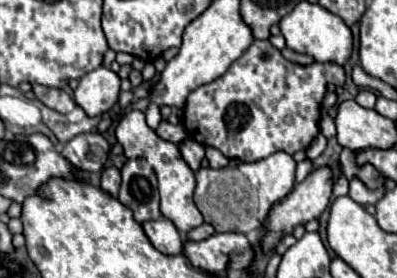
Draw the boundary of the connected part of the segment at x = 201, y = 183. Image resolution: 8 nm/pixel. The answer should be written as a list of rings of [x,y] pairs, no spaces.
[[[277,151],[267,159],[253,161],[253,163],[239,163],[229,165],[223,169],[201,167],[197,173],[197,189],[195,189],[195,203],[207,223],[215,227],[217,233],[243,233],[247,235],[253,229],[259,229],[267,219],[271,205],[283,199],[295,185],[295,159],[285,153]]]

